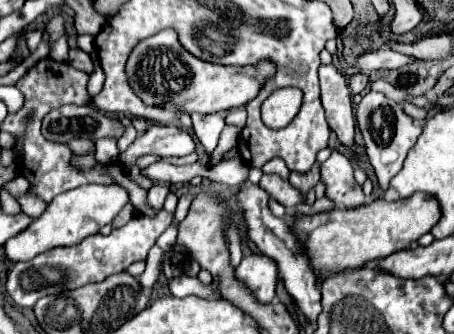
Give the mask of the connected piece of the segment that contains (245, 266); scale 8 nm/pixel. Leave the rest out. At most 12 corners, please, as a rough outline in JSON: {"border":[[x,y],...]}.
{"border":[[264,254],[246,256],[234,278],[260,304],[274,300],[278,266]]}

